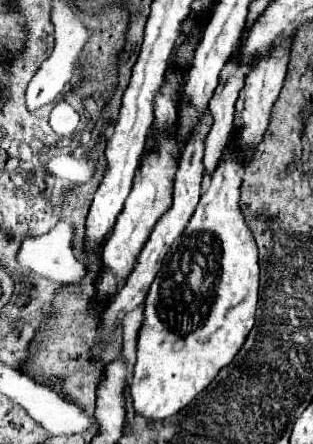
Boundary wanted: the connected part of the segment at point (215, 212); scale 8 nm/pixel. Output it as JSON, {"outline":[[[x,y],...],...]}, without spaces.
{"outline":[[[224,150],[194,216],[164,256],[162,268],[144,300],[144,324],[138,334],[136,350],[138,360],[128,388],[136,412],[150,420],[164,420],[188,406],[216,378],[216,374],[232,362],[254,326],[260,266],[254,236],[240,212],[242,172],[244,164],[234,160],[234,152]]]}

